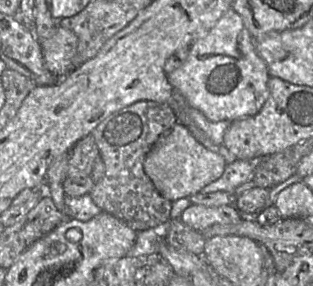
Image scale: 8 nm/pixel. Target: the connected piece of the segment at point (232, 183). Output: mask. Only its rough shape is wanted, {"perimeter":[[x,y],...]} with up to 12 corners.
{"perimeter":[[265,157],[236,160],[200,192],[233,192],[251,181]]}

